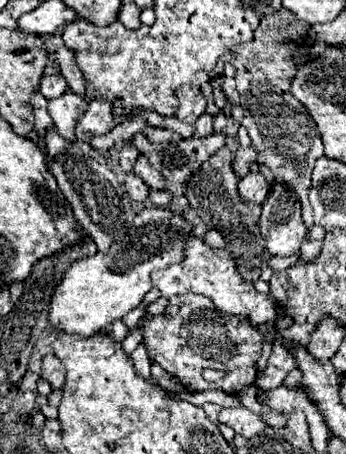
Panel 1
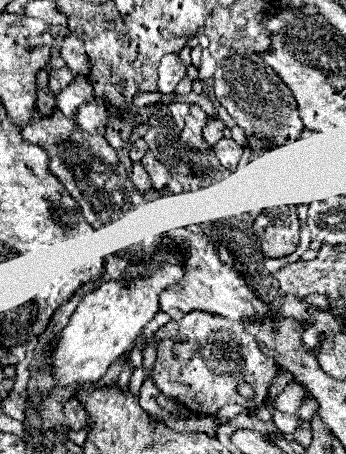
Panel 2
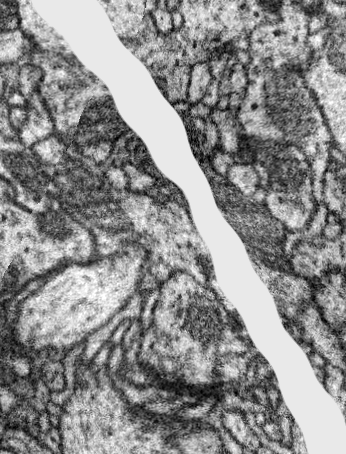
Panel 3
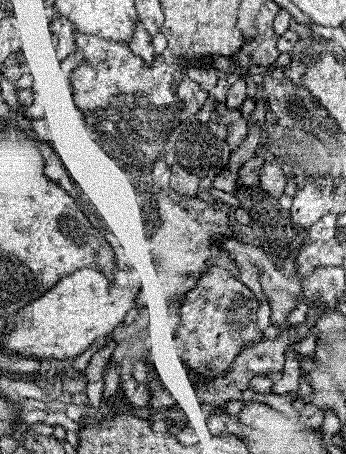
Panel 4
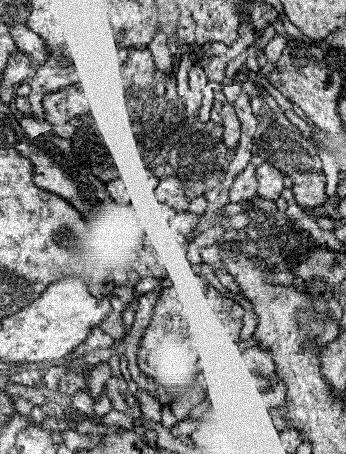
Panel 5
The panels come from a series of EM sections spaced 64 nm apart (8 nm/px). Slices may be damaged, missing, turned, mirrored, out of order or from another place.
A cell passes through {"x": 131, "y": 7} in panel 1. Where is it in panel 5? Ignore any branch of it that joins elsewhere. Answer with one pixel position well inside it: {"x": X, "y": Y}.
{"x": 162, "y": 56}

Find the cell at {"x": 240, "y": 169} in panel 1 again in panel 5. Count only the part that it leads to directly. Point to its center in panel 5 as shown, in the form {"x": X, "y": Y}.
{"x": 244, "y": 190}

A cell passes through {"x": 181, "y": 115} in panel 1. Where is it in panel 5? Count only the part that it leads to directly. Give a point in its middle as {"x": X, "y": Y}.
{"x": 197, "y": 80}

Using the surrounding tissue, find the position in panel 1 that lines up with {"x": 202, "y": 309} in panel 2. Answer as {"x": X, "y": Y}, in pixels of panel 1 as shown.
{"x": 186, "y": 289}

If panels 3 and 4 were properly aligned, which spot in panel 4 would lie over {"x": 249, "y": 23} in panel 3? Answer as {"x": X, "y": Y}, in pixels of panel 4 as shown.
{"x": 231, "y": 42}

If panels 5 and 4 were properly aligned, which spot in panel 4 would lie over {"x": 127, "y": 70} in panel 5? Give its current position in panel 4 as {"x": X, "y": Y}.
{"x": 112, "y": 72}

